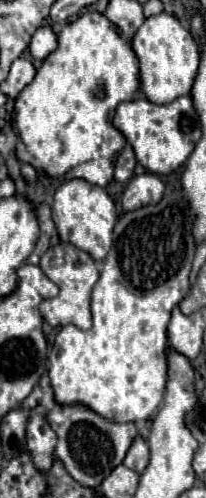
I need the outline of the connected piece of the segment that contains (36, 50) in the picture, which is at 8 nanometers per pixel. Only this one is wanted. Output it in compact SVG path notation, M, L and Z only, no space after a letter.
M50 24L40 26L40 28L34 32L32 40L30 40L30 54L32 54L34 58L44 60L44 58L46 58L48 54L52 54L56 48L58 48L58 36L56 36L54 28L52 28Z

